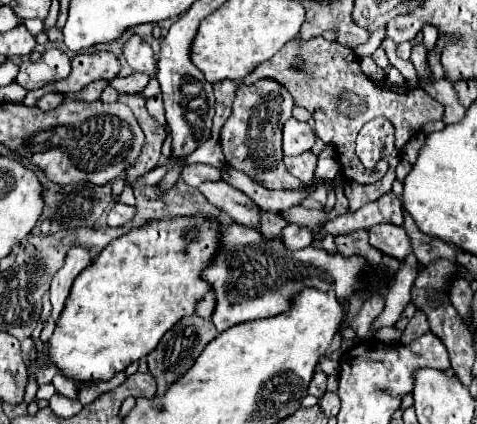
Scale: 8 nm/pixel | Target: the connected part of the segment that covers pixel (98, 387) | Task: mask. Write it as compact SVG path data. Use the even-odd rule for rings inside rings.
M119 372L113 378L111 378L111 380L105 382L99 381L89 384L81 384L76 382L75 385L78 390L78 400L81 402L81 404L83 404L83 406L88 405L103 392L114 390L120 386L126 380L126 378L127 376L125 376L125 372Z

